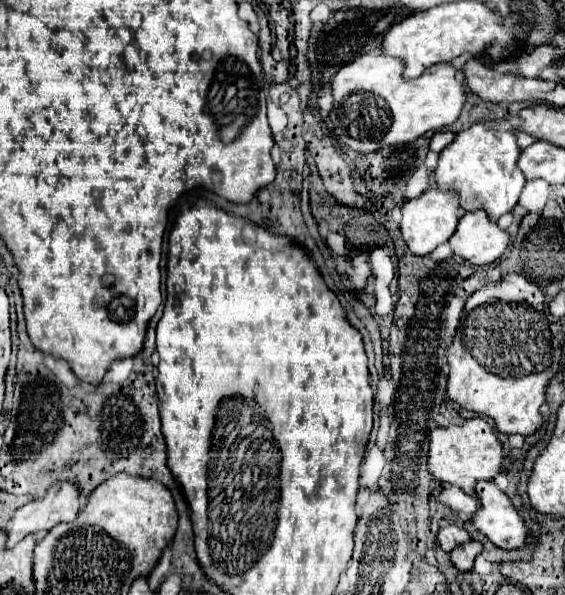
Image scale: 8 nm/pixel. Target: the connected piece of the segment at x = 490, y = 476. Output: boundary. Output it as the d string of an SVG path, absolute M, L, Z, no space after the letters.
M470 418L460 426L450 424L448 428L434 428L430 434L430 454L428 470L440 482L454 484L466 494L476 496L476 482L494 480L504 466L504 448L496 438L494 428L484 418Z

